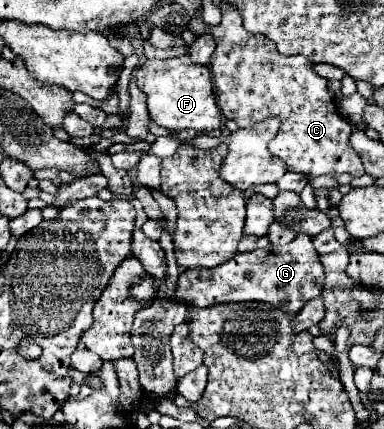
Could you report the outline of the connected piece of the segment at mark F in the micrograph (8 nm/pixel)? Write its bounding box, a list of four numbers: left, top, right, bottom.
[134,55,220,131]

